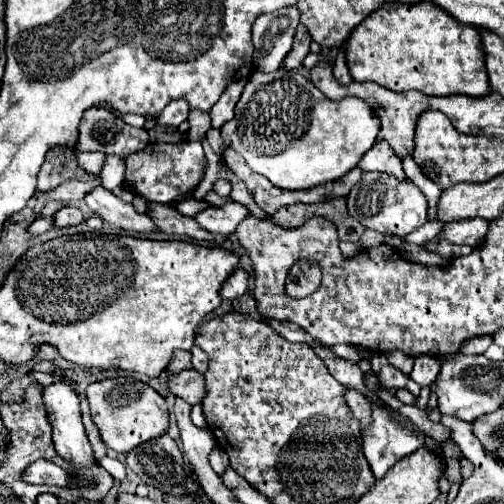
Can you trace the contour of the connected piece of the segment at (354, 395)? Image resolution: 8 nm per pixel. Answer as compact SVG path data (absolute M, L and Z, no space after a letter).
M351 388L345 390L345 398L347 398L347 406L351 408L353 416L359 418L359 420L361 420L361 426L365 428L367 422L371 422L371 408L369 408L367 398L361 396L361 392L351 390Z

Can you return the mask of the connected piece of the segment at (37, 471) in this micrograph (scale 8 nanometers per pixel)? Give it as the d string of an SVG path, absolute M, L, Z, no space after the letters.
M37 460L35 464L27 466L23 472L23 480L27 484L47 484L47 486L67 486L67 472L47 460Z

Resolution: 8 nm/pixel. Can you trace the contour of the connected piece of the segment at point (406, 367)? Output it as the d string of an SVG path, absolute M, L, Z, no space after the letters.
M397 350L386 353L386 357L394 368L397 368L402 373L409 376L414 365L413 357L407 356L406 354L403 354L403 352Z

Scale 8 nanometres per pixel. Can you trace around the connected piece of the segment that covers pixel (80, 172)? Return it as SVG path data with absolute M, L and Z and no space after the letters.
M59 146L55 150L49 150L47 158L39 170L37 190L49 192L67 180L85 180L85 182L99 180L101 182L101 174L93 174L93 172L87 172L85 168L81 168L75 152L69 148Z

